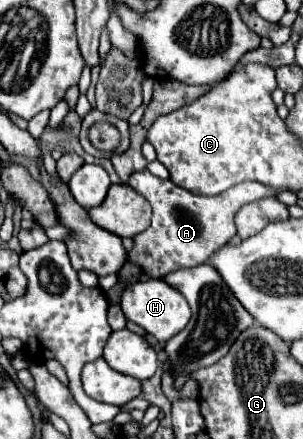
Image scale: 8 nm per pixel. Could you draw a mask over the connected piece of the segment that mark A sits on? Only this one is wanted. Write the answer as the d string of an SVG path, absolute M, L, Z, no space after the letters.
M148 170L130 176L130 186L150 202L152 224L142 234L134 236L134 248L128 252L128 260L142 266L142 270L152 278L162 278L168 272L208 262L208 258L236 234L234 214L244 204L284 192L268 186L256 186L256 182L242 182L218 196L198 196L176 186L172 180L152 176Z

